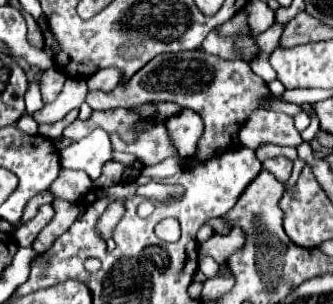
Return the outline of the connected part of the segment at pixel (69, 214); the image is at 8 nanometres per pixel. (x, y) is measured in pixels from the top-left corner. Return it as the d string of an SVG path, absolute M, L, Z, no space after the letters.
M55 199L53 201L53 209L55 209L53 221L41 231L41 235L35 239L35 243L32 245L33 249L39 251L39 253L45 253L55 243L55 239L59 235L63 235L73 225L73 221L79 215L77 203L65 201L65 199Z

